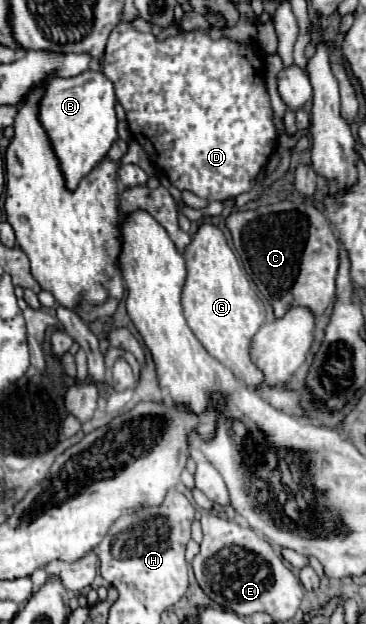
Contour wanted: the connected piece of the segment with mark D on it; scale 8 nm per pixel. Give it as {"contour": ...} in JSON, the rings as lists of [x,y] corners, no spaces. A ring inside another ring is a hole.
{"contour":[[[121,22],[115,26],[115,30],[109,36],[107,48],[105,48],[105,68],[103,74],[113,82],[115,86],[115,94],[121,102],[121,106],[127,112],[127,122],[133,134],[133,140],[137,140],[141,144],[141,148],[145,150],[145,154],[149,156],[149,160],[153,162],[153,166],[161,168],[167,176],[169,182],[173,186],[177,186],[179,190],[189,190],[195,196],[213,202],[213,200],[225,200],[225,198],[235,198],[243,192],[251,190],[251,180],[257,178],[257,174],[265,168],[269,156],[275,152],[277,148],[277,130],[273,126],[273,110],[271,110],[271,102],[269,102],[269,94],[263,86],[263,60],[259,58],[259,84],[253,82],[255,80],[255,66],[253,66],[253,56],[255,54],[255,46],[253,44],[239,44],[227,38],[221,40],[213,40],[209,38],[207,32],[199,32],[199,30],[191,30],[185,34],[177,34],[173,38],[167,38],[165,42],[157,42],[153,34],[141,34],[137,30],[131,28],[129,22]]]}

